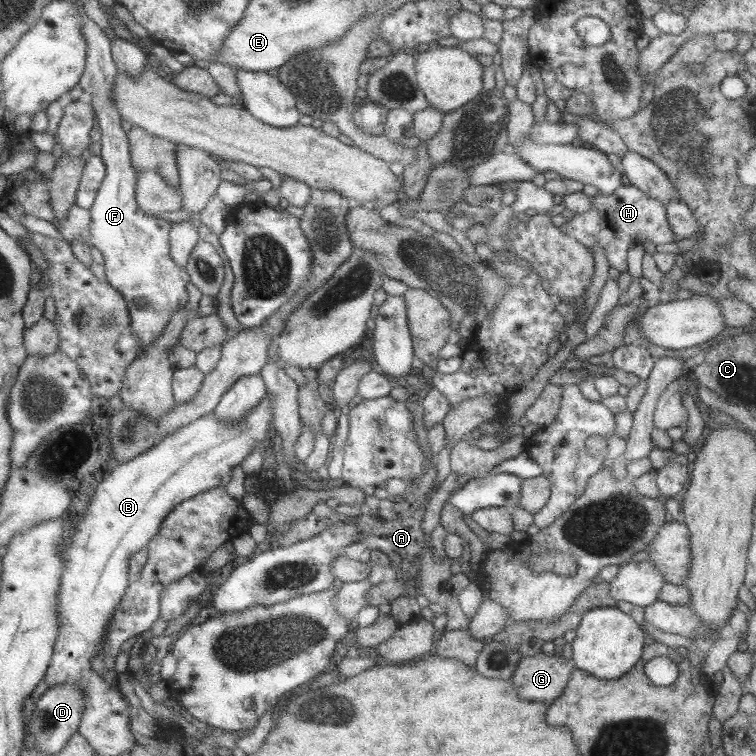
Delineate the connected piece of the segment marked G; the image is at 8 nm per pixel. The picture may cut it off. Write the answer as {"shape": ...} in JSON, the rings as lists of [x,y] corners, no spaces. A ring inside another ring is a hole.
{"shape":[[[540,652],[536,656],[521,657],[521,662],[518,664],[510,682],[514,683],[518,697],[522,701],[544,702],[549,706],[563,695],[563,691],[575,669],[574,662],[565,660],[564,656],[558,657],[554,654]]]}

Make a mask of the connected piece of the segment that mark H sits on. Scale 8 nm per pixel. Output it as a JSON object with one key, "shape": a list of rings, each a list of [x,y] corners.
{"shape":[[[620,185],[611,195],[599,195],[593,198],[592,208],[589,212],[575,214],[571,220],[560,227],[563,234],[574,238],[579,244],[588,248],[592,254],[592,248],[596,243],[602,246],[610,263],[620,272],[627,271],[627,253],[630,244],[641,244],[648,240],[656,246],[675,242],[675,236],[669,227],[666,206],[650,199],[642,190],[635,186]]]}

